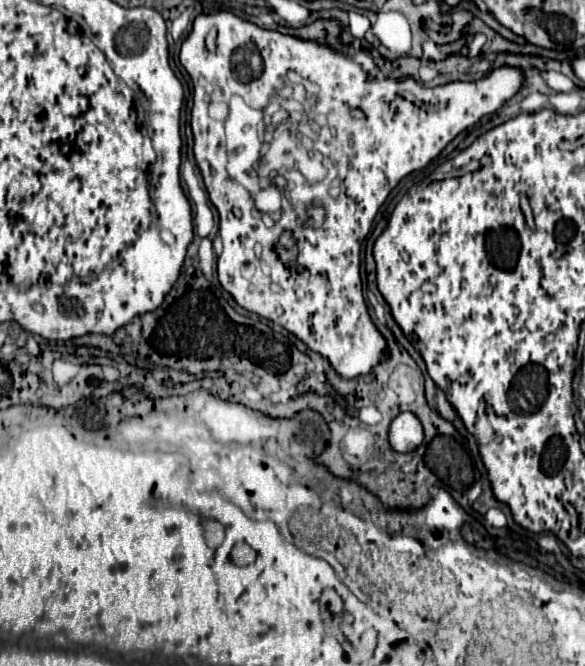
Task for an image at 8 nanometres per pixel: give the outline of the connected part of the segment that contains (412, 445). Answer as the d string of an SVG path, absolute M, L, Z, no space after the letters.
M400 413L390 423L388 441L390 441L390 447L398 453L414 451L424 441L424 431L420 421L412 413Z

